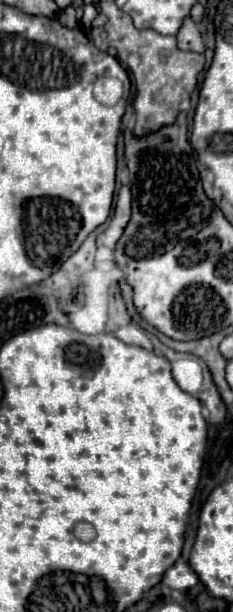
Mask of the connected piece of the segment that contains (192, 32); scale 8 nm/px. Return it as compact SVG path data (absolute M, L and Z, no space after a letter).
M185 16L183 26L179 28L179 34L177 34L177 42L179 42L181 50L191 50L191 52L203 52L205 50L201 32L199 32L197 24L191 20L191 16Z

